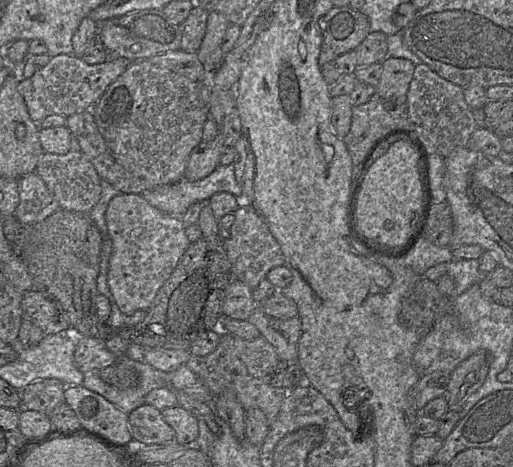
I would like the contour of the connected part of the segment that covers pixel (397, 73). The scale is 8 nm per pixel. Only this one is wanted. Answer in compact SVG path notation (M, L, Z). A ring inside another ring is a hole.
M388 56L382 63L376 94L386 110L395 110L407 101L407 92L415 65L408 59Z

